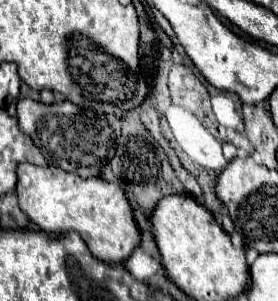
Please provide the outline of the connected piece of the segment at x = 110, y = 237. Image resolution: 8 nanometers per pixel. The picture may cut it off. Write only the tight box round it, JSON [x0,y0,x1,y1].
[17,166,139,264]

